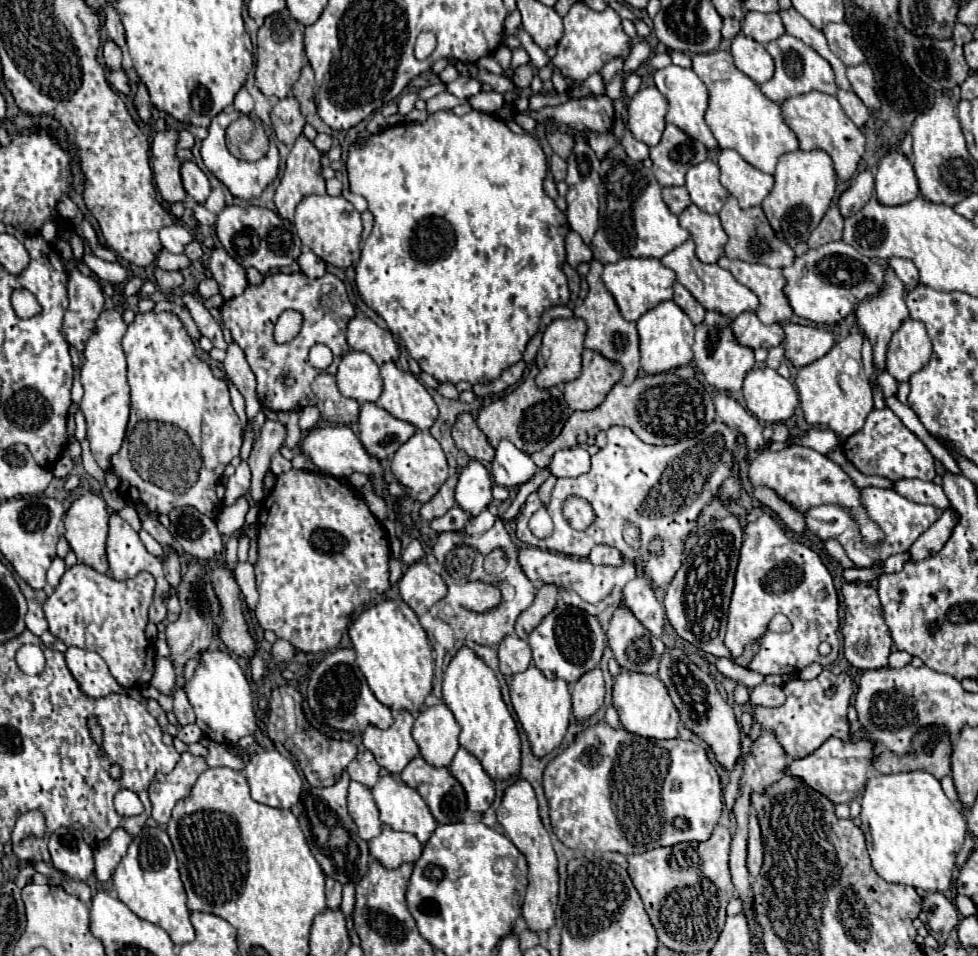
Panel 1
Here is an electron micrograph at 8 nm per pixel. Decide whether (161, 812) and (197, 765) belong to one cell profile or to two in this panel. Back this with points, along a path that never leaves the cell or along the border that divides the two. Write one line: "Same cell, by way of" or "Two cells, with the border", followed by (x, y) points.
Same cell, by way of (167, 790), (178, 788)

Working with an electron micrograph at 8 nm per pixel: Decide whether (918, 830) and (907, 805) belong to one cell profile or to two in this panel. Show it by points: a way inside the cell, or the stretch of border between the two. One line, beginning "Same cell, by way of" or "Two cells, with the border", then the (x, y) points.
Same cell, by way of (912, 815)

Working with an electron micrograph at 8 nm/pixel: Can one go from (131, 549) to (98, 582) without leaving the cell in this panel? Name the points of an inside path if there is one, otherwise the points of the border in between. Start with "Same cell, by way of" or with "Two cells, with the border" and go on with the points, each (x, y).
Two cells, with the border (110, 574), (114, 576), (114, 579), (118, 579), (118, 581), (125, 581), (143, 572), (151, 573), (155, 579), (151, 607)

